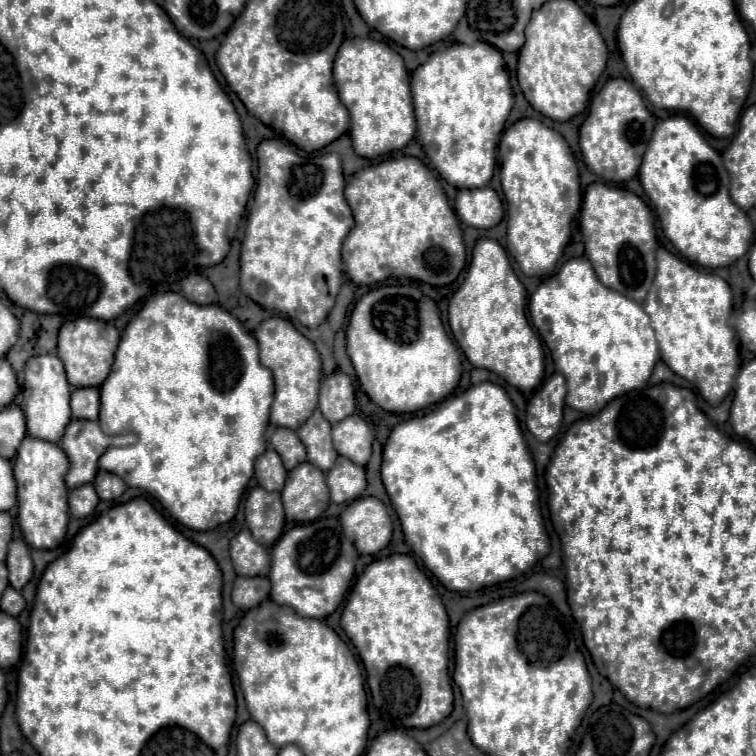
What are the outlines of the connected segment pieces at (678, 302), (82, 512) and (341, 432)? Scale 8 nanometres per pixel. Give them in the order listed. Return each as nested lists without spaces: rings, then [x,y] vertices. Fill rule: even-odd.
[[[657,250],[657,276],[645,302],[637,302],[651,318],[659,340],[663,362],[681,378],[697,386],[699,394],[719,406],[731,392],[739,372],[739,344],[729,324],[733,314],[733,294],[729,284],[711,272],[699,270],[673,252]]]
[[[83,484],[69,492],[69,508],[71,508],[71,516],[75,516],[75,518],[91,516],[97,502],[99,502],[99,496],[97,496],[93,484]]]
[[[353,414],[347,420],[333,424],[333,444],[341,456],[349,458],[353,464],[365,466],[371,458],[373,434],[367,422],[361,416]]]

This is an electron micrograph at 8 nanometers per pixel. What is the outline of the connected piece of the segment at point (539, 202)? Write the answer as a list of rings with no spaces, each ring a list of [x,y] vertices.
[[[535,118],[507,127],[499,144],[501,188],[507,202],[507,252],[527,276],[549,274],[571,238],[571,220],[581,206],[575,156],[561,134]]]

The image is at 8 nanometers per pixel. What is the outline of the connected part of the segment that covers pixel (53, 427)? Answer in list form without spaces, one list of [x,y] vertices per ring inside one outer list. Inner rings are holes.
[[[57,354],[33,356],[23,370],[23,396],[25,396],[25,416],[27,416],[27,432],[35,438],[47,442],[59,442],[63,432],[71,420],[71,386],[65,376],[63,362]]]

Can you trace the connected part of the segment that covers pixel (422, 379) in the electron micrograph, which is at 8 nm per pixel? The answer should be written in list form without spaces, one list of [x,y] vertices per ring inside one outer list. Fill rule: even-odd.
[[[379,286],[361,296],[347,326],[347,354],[367,396],[393,414],[440,403],[453,394],[463,370],[435,302],[415,286]]]

